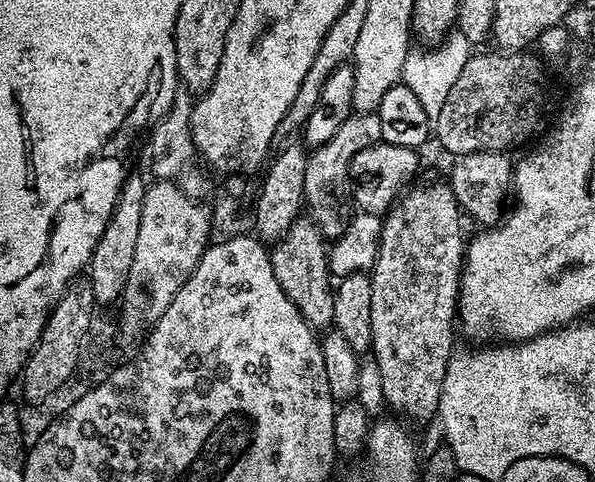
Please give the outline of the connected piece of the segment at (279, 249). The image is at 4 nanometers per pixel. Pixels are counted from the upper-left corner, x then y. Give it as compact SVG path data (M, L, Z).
M312 217L296 219L270 251L278 285L282 285L286 297L294 301L298 313L302 313L302 317L316 329L327 328L334 317L336 292L333 276L328 270L328 253L325 237Z

